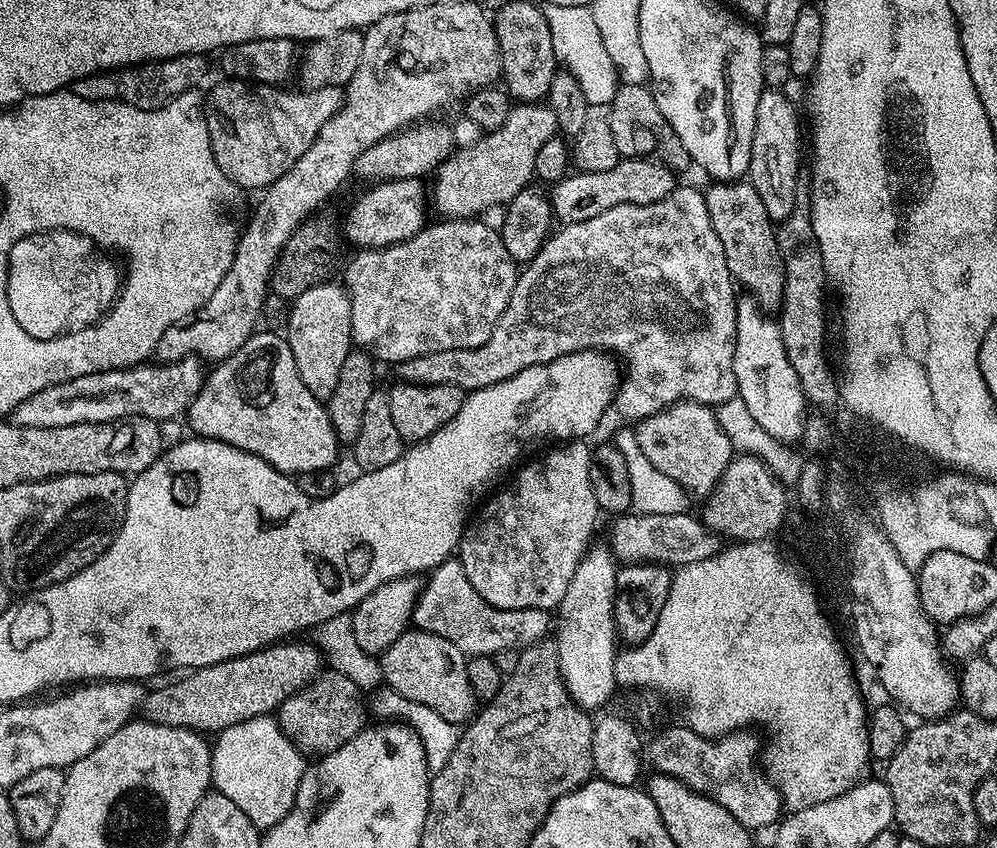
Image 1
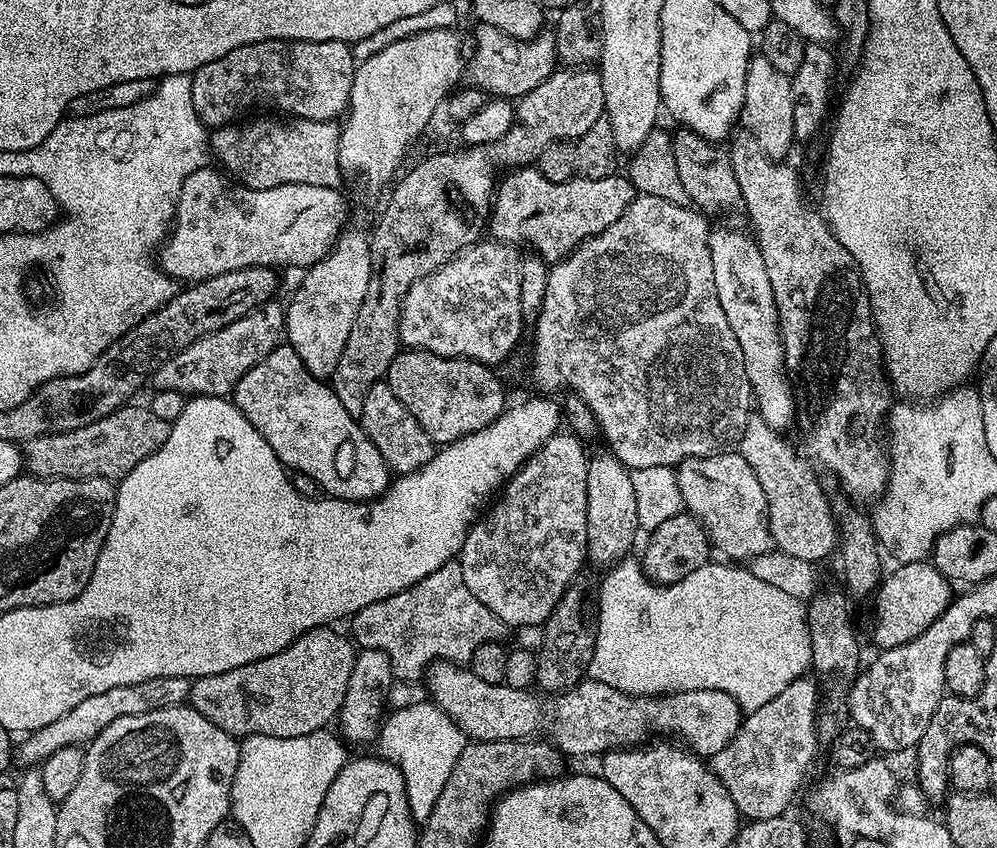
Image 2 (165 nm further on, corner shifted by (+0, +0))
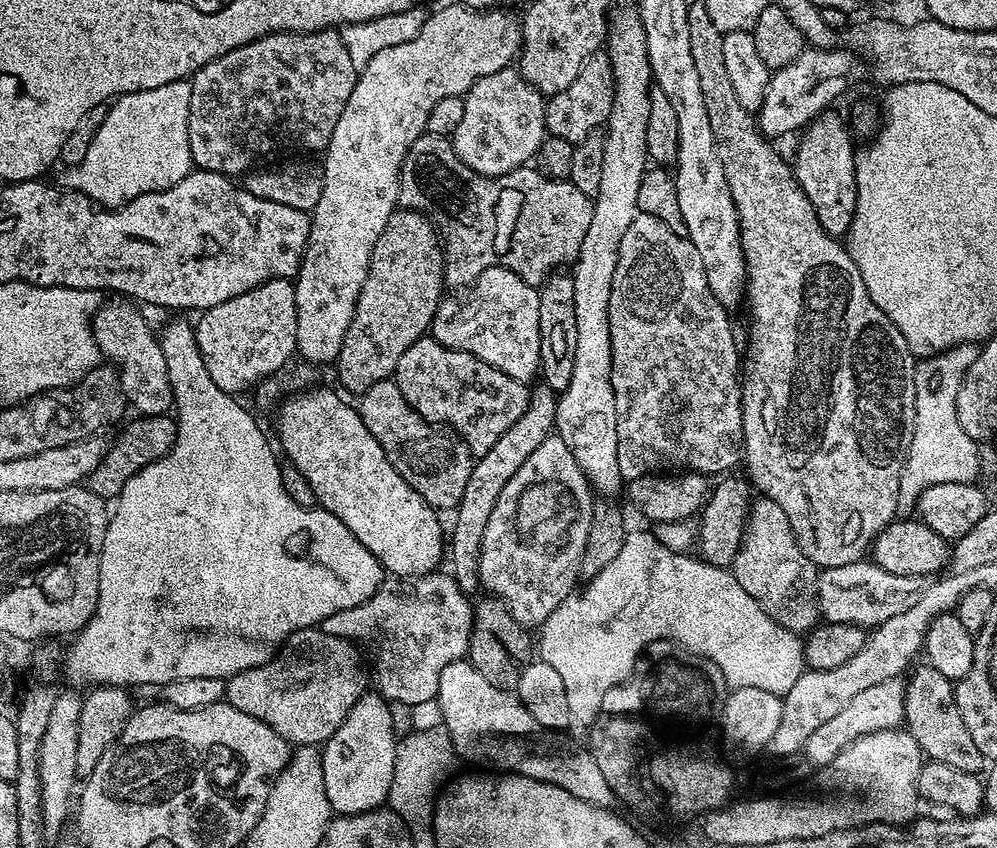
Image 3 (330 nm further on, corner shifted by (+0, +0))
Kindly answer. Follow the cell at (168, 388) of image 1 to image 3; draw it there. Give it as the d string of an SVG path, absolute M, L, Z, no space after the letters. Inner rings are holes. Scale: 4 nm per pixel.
M268 280L259 284L254 290L246 290L246 294L238 294L238 298L230 298L230 302L222 302L213 308L203 309L199 313L200 321L195 321L196 345L202 354L202 362L206 362L206 370L210 370L210 378L218 382L222 390L233 394L241 394L247 388L275 377L276 371L291 356L297 355L296 335L298 334L298 310L296 309L296 285L292 280Z

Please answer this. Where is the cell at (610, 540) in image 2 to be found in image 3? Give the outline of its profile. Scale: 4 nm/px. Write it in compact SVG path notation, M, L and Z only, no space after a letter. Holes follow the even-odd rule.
M617 7L611 13L606 29L606 51L614 74L614 106L604 132L602 152L602 179L598 194L592 201L590 226L586 238L582 238L582 250L578 250L570 275L574 282L574 315L578 322L578 339L574 353L574 371L570 386L559 393L556 401L555 435L560 437L574 454L582 474L588 479L593 493L604 498L621 495L626 481L618 470L618 414L612 385L612 343L610 342L610 290L614 286L614 270L618 270L618 254L622 250L622 237L630 230L630 222L640 215L638 210L638 186L642 186L644 173L650 167L646 150L646 122L650 122L650 94L654 87L650 58L646 54L646 36L640 24L639 11Z

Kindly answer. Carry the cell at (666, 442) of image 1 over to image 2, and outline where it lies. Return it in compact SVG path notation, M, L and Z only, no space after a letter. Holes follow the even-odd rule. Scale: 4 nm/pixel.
M721 450L703 458L691 456L675 465L674 475L676 491L682 498L684 508L699 520L708 534L711 547L715 551L717 548L724 555L721 557L732 562L747 562L758 554L773 551L774 541L768 528L768 503L762 490L762 482L758 482L758 474L754 474L750 462L746 462L746 458L742 458L739 451Z

